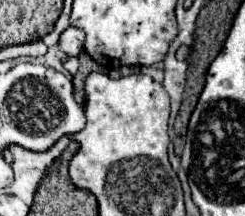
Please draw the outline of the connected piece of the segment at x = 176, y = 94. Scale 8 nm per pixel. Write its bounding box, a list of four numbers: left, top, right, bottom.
[164,41,188,121]

